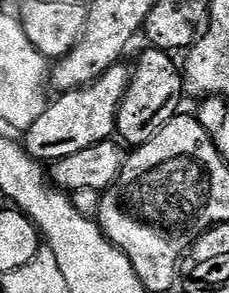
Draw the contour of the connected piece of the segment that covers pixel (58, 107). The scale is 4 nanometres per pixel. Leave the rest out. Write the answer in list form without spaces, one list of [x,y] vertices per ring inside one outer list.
[[[124,63],[111,65],[97,81],[72,89],[69,93],[60,93],[57,101],[45,104],[42,115],[34,119],[29,129],[23,130],[22,144],[30,156],[41,163],[51,163],[66,159],[66,155],[75,155],[94,143],[109,140],[116,133],[116,116],[130,80],[129,66]]]

